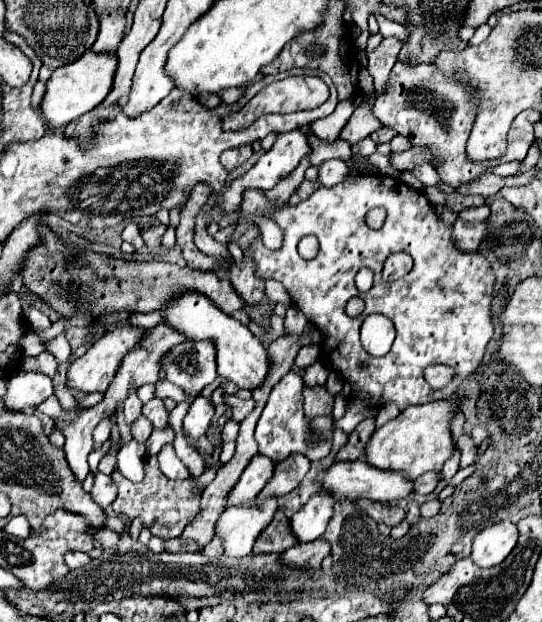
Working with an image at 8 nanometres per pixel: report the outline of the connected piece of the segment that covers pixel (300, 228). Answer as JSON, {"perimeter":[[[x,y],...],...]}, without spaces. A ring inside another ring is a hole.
{"perimeter":[[[360,175],[360,177],[348,177],[348,181],[342,181],[340,185],[334,187],[320,187],[314,191],[308,199],[304,199],[298,205],[280,205],[272,203],[262,189],[246,189],[244,191],[244,203],[240,207],[238,223],[236,229],[230,237],[230,243],[240,245],[244,253],[250,253],[250,257],[256,263],[256,277],[266,281],[266,279],[276,279],[280,281],[286,291],[292,297],[292,303],[306,315],[306,319],[322,333],[322,355],[320,359],[328,369],[334,369],[342,379],[350,385],[352,393],[358,393],[358,399],[366,403],[368,407],[382,407],[388,403],[394,403],[404,411],[410,405],[422,405],[430,403],[434,399],[448,399],[454,395],[458,385],[472,375],[486,353],[486,345],[490,343],[494,335],[494,323],[492,323],[492,295],[494,295],[494,271],[488,263],[488,259],[480,251],[464,251],[460,249],[454,239],[452,239],[454,227],[444,223],[440,215],[434,211],[430,205],[428,197],[422,191],[416,191],[402,183],[400,179],[380,175]],[[372,207],[384,207],[386,209],[386,223],[380,231],[374,231],[366,225],[364,217]],[[252,217],[268,217],[276,221],[276,225],[284,233],[284,243],[278,251],[270,251],[262,243],[262,235],[258,233],[256,237],[256,223]],[[306,235],[316,235],[319,241],[319,253],[306,261],[298,255],[296,245],[302,237]],[[394,251],[404,251],[412,255],[414,267],[408,275],[396,281],[382,281],[382,265],[386,257]],[[370,267],[374,271],[374,285],[370,291],[362,293],[354,285],[354,275],[358,269]],[[352,297],[360,297],[366,303],[366,309],[358,317],[348,317],[346,315],[346,303]],[[368,313],[382,313],[386,315],[394,327],[396,327],[396,341],[384,357],[372,357],[366,353],[360,345],[360,325],[368,317]],[[366,361],[370,367],[366,371],[360,369],[360,363]],[[432,363],[446,363],[456,369],[454,379],[444,387],[444,389],[432,389],[426,379],[424,379],[424,369]]]}

